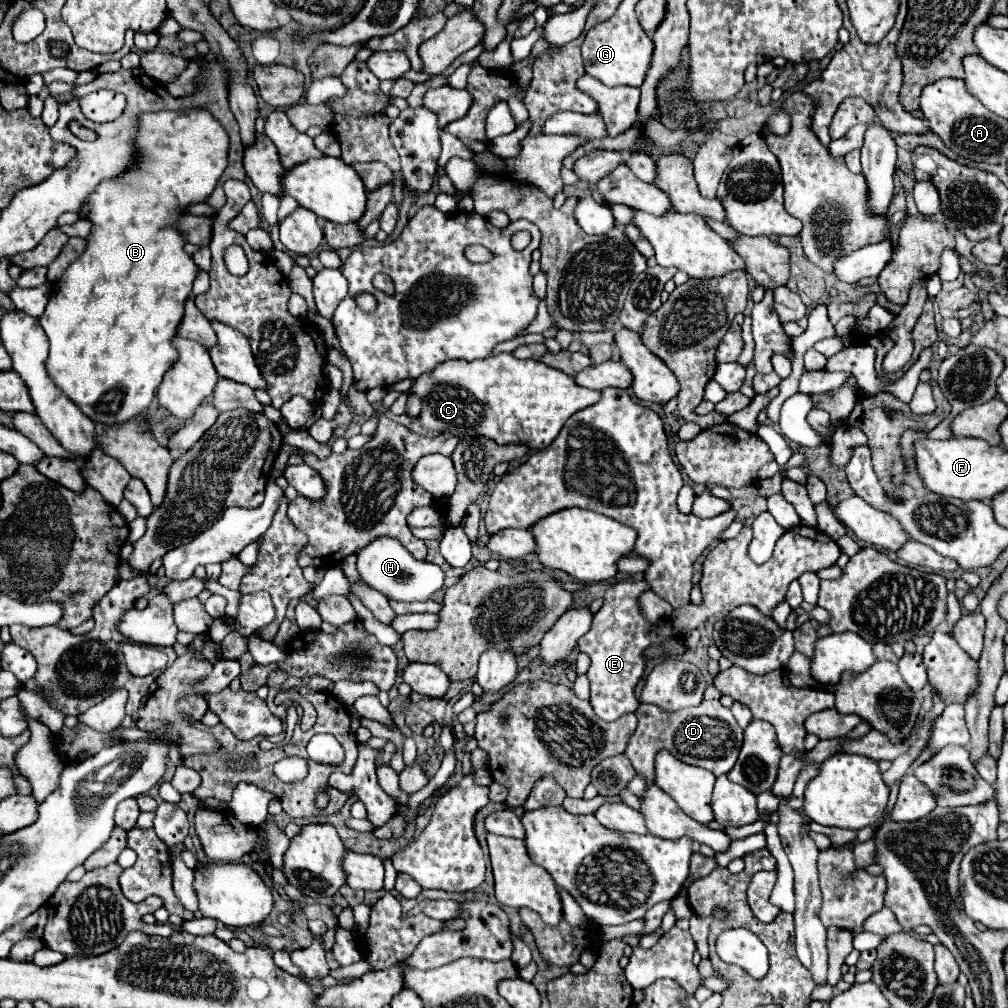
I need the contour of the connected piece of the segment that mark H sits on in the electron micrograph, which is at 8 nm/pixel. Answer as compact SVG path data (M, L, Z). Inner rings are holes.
M386 538L374 540L370 542L370 546L364 546L358 552L358 574L370 588L400 602L430 600L432 594L438 592L444 584L444 572L440 570L440 566L426 560L414 560L406 552L406 548L398 544L398 540L386 540Z

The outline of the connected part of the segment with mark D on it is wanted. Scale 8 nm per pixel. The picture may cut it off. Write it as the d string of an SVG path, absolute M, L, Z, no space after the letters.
M704 700L696 708L684 708L682 712L662 712L652 704L640 704L638 712L638 728L632 734L626 746L626 758L632 762L634 770L646 780L646 784L654 784L654 758L664 748L674 758L710 770L716 776L728 774L732 764L738 758L742 746L742 728L734 720L732 712L724 708L718 700Z

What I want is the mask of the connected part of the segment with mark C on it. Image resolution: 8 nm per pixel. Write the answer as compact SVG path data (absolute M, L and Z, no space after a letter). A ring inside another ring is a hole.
M512 354L482 360L448 360L418 378L414 394L422 398L420 422L434 432L490 436L498 444L526 444L542 450L552 444L566 420L600 400L600 392L576 384L576 380L538 360L516 360Z

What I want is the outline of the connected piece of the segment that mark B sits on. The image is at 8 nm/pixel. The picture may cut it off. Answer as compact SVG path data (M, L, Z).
M190 108L190 110L160 110L160 112L148 112L148 114L138 114L138 132L134 138L134 148L136 148L136 158L134 162L122 172L122 176L116 176L112 180L102 180L98 184L98 188L90 194L88 202L90 202L90 214L88 220L92 222L92 230L90 236L86 238L86 250L74 260L74 264L70 264L66 268L66 272L60 278L60 284L54 286L54 292L50 296L50 302L40 318L40 326L44 328L48 340L50 340L50 356L46 362L48 374L54 380L54 384L96 424L104 424L104 426L112 426L112 424L122 424L138 414L142 414L152 398L154 398L154 390L160 386L164 374L172 368L172 364L178 360L178 352L172 344L172 340L178 334L178 326L182 322L184 316L184 302L188 300L190 292L192 292L192 282L198 274L198 266L194 264L192 256L184 250L186 246L186 238L182 236L182 232L176 228L178 218L186 212L188 206L198 204L198 202L206 202L214 190L214 186L218 184L222 172L228 166L228 134L224 130L224 126L208 112L208 110L198 110L198 108Z

